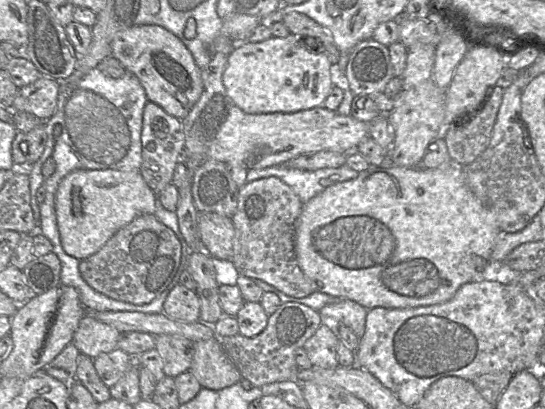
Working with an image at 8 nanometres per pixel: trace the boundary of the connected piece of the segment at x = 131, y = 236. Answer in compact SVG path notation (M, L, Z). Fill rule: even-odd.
M145 214L118 230L101 249L80 261L79 271L85 282L107 297L144 305L152 302L168 287L181 259L181 244L175 233L154 214Z

